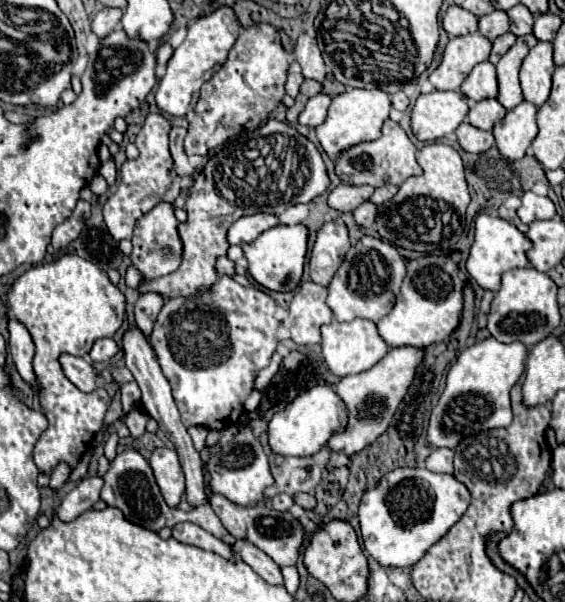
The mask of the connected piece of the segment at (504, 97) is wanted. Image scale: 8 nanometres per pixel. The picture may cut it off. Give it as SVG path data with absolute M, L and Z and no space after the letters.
M532 33L522 35L508 49L508 53L502 55L500 61L496 63L496 75L498 75L498 97L496 99L506 109L514 109L524 99L522 89L520 89L520 81L518 81L518 73L520 73L522 59L526 57L526 53L534 45L536 45L536 37Z

